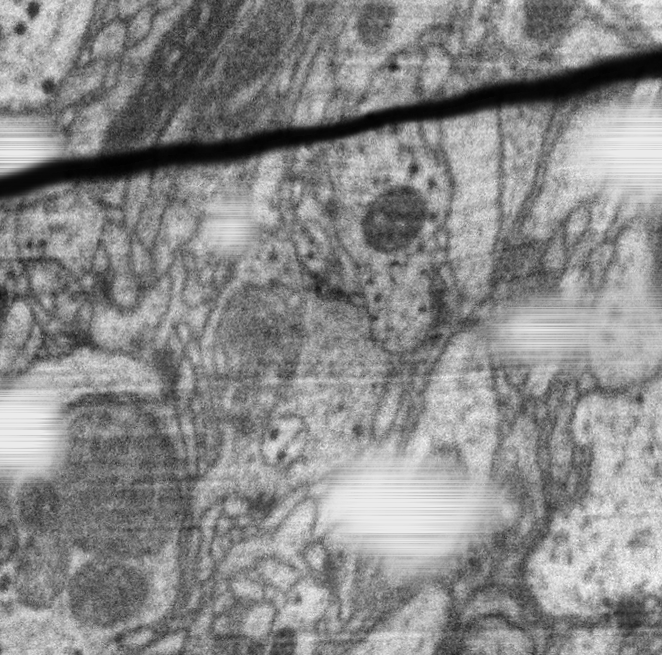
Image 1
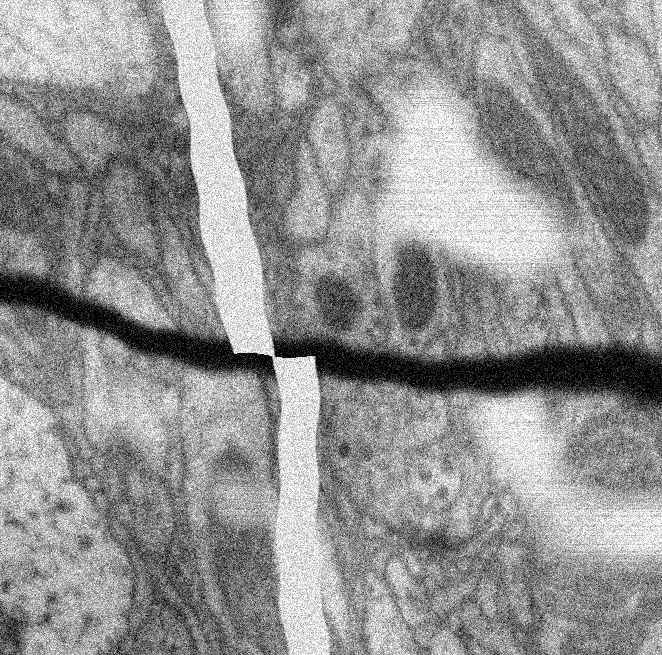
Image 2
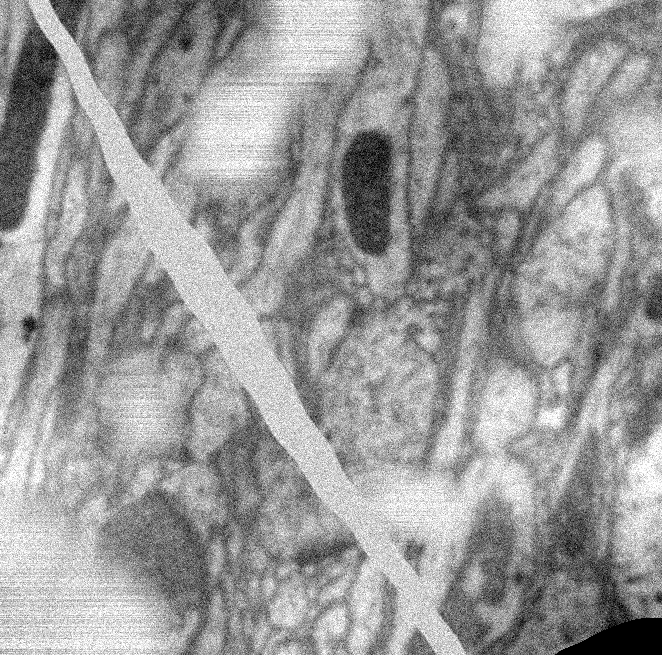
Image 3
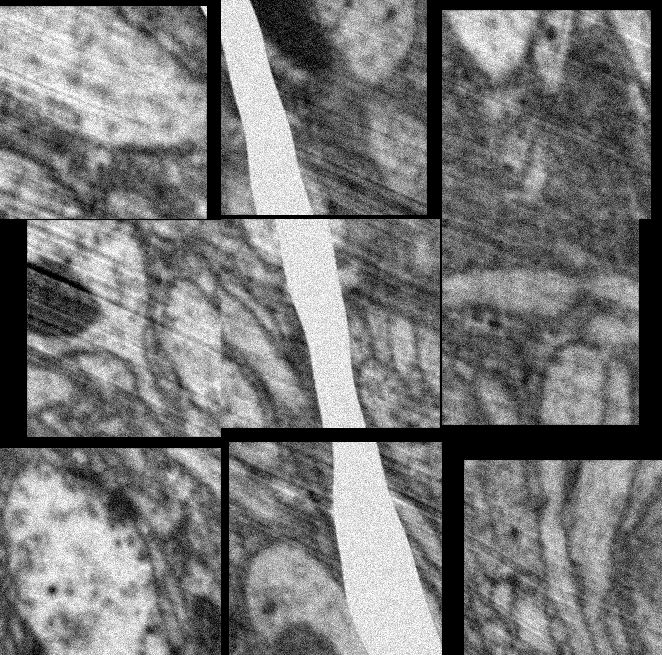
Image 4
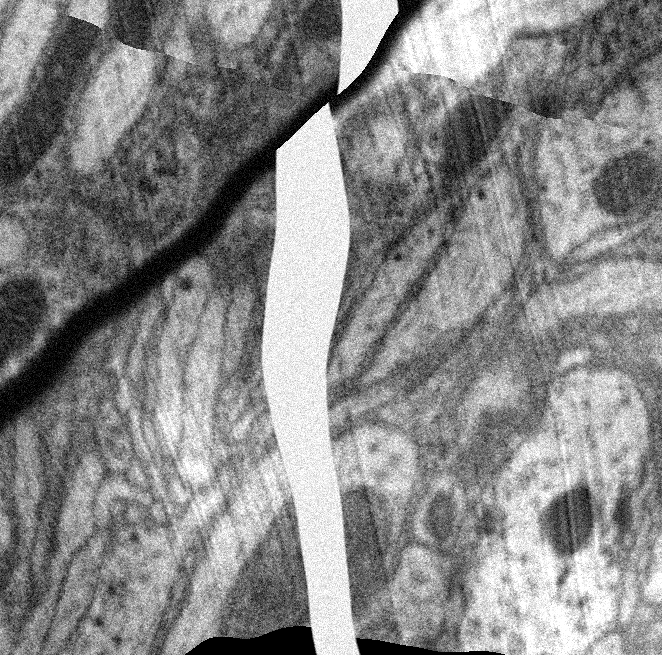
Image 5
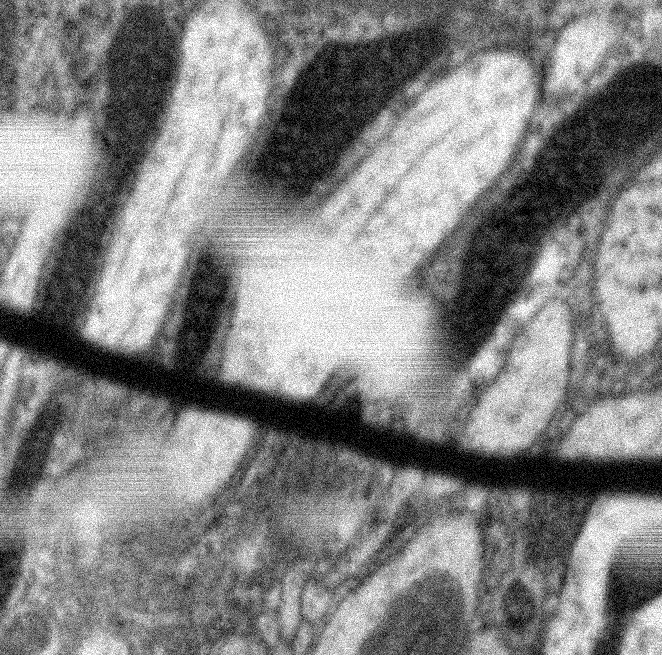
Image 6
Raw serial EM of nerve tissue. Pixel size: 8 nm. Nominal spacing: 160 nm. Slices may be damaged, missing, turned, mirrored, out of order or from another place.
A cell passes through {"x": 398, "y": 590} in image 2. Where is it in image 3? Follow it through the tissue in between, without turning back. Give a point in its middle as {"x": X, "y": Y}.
{"x": 331, "y": 627}

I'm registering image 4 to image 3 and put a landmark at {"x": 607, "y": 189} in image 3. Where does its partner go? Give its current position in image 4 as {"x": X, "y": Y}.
{"x": 159, "y": 285}

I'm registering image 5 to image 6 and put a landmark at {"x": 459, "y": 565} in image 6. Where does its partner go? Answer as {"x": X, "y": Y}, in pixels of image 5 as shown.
{"x": 384, "y": 488}

